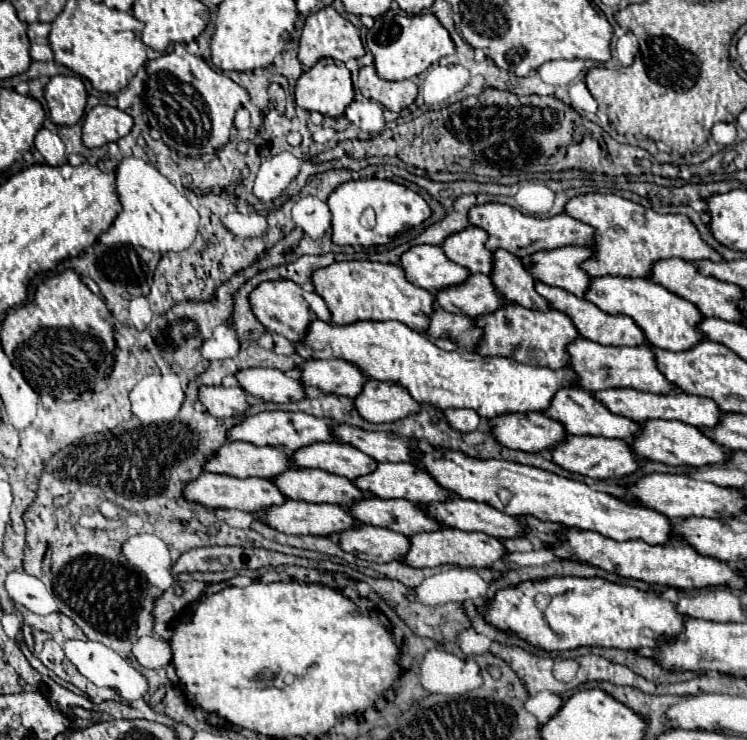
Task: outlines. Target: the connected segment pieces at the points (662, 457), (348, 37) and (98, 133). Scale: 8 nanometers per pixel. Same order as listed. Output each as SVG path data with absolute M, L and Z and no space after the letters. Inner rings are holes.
M651 419L643 423L641 435L633 441L633 449L641 459L661 461L665 465L683 465L683 467L703 467L703 465L723 465L731 459L731 451L709 439L703 431L681 421Z
M325 7L317 13L311 13L305 21L301 43L299 43L299 61L303 63L305 69L311 69L319 59L335 59L335 61L349 61L349 59L359 59L365 55L365 47L359 37L359 29L343 19L333 7Z
M97 105L85 115L83 143L89 149L95 149L129 135L131 127L133 127L133 119L125 111L119 111L117 107L109 107L109 105Z

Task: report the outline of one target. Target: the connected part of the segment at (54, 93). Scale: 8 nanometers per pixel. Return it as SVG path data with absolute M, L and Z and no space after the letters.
M55 75L45 87L45 101L55 125L75 125L87 105L83 81L77 75Z

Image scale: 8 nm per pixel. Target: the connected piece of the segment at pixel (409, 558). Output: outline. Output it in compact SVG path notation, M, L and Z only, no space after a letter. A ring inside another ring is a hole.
M445 527L433 533L417 533L411 537L411 549L405 555L405 563L411 567L439 567L439 565L459 565L459 567L491 567L507 555L501 539L485 533L467 533L453 527Z

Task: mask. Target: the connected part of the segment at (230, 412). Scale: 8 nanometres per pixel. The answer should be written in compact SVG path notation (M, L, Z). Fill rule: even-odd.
M201 387L199 399L207 411L219 419L245 415L249 409L247 395L241 387Z

